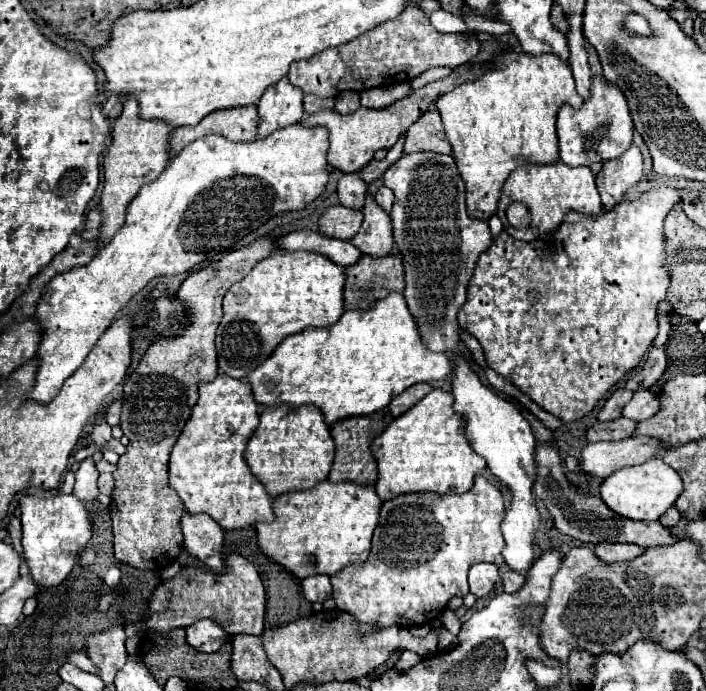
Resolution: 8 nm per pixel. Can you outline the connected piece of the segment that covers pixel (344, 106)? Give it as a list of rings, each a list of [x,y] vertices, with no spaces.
[[[342,92],[336,96],[336,112],[338,114],[352,114],[360,108],[358,92]]]

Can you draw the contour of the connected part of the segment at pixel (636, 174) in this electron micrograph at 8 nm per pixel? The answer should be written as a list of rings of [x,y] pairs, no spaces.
[[[630,146],[620,158],[604,162],[600,174],[596,176],[596,186],[602,198],[604,210],[614,208],[628,188],[636,186],[642,178],[642,154],[636,146]]]

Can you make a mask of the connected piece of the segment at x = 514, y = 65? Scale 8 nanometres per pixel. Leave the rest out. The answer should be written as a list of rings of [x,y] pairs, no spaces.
[[[504,50],[492,56],[492,68],[484,72],[478,80],[456,86],[452,92],[436,100],[436,108],[442,116],[446,138],[452,146],[452,156],[456,160],[458,172],[466,182],[466,206],[468,214],[476,220],[488,220],[498,208],[502,186],[508,180],[508,174],[522,166],[524,162],[534,164],[552,164],[558,162],[558,138],[556,138],[556,114],[560,106],[572,106],[578,110],[582,98],[576,92],[572,70],[554,54],[528,56],[522,52]]]

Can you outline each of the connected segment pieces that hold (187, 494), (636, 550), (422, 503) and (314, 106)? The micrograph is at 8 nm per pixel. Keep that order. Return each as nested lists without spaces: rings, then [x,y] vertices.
[[[220,374],[214,382],[200,384],[198,404],[172,448],[168,468],[168,484],[182,498],[186,512],[206,512],[224,530],[240,530],[256,522],[274,520],[272,500],[244,460],[244,450],[256,432],[258,418],[260,406],[254,402],[248,382]]]
[[[598,544],[594,548],[594,554],[608,564],[632,560],[632,558],[640,556],[642,552],[644,552],[644,548],[640,548],[636,544]]]
[[[476,476],[474,478],[474,486],[464,492],[464,494],[452,494],[452,496],[440,496],[440,494],[434,494],[434,492],[414,492],[414,494],[402,494],[394,500],[388,500],[380,506],[380,520],[378,520],[378,526],[374,530],[374,536],[372,536],[372,548],[370,548],[370,556],[364,564],[356,564],[356,566],[346,566],[342,568],[338,574],[334,574],[330,580],[332,580],[332,598],[338,606],[338,610],[342,612],[348,612],[354,616],[354,620],[358,622],[358,632],[360,634],[366,634],[366,632],[372,632],[372,630],[378,630],[378,628],[388,628],[388,626],[402,626],[402,628],[410,628],[414,624],[432,624],[438,614],[448,606],[448,600],[454,598],[454,596],[466,596],[468,594],[468,584],[466,584],[466,576],[468,576],[468,570],[470,566],[478,564],[478,562],[492,562],[492,564],[504,564],[504,558],[502,558],[502,548],[504,548],[504,538],[502,538],[502,530],[500,530],[500,524],[504,520],[504,500],[502,500],[502,492],[490,484],[484,476]]]
[[[305,94],[303,98],[303,106],[306,114],[316,114],[322,110],[324,100],[314,96],[314,94]]]

